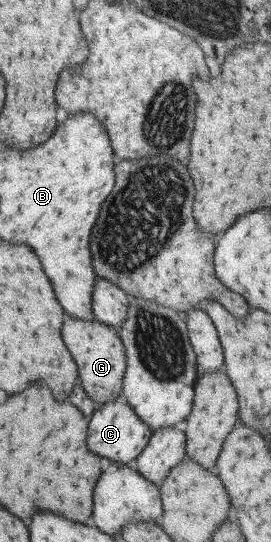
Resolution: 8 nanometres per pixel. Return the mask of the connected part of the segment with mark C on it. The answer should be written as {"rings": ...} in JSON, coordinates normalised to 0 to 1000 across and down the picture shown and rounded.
{"rings":[[[439,738],[384,742],[373,753],[358,753],[328,775],[321,786],[321,827],[328,834],[351,834],[358,841],[435,856],[487,856],[502,841],[535,827],[554,803],[550,790],[528,782],[491,755]]]}

